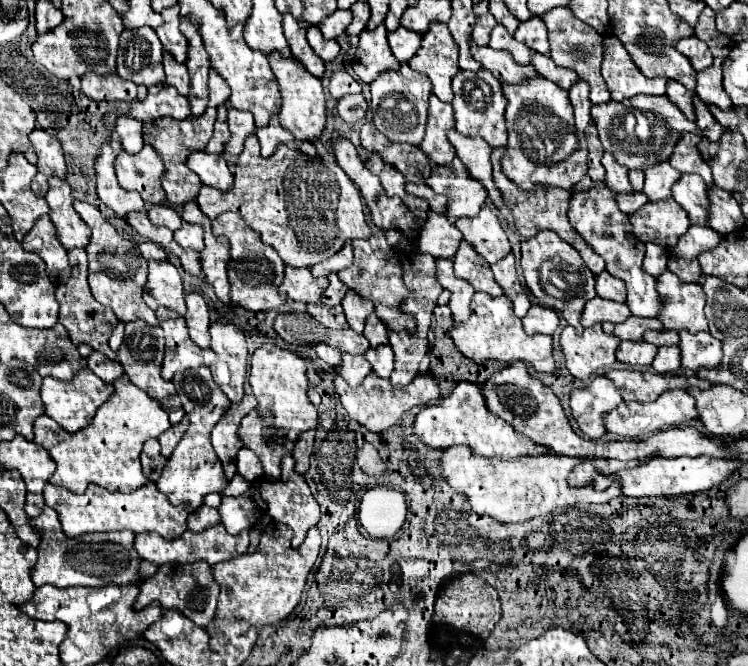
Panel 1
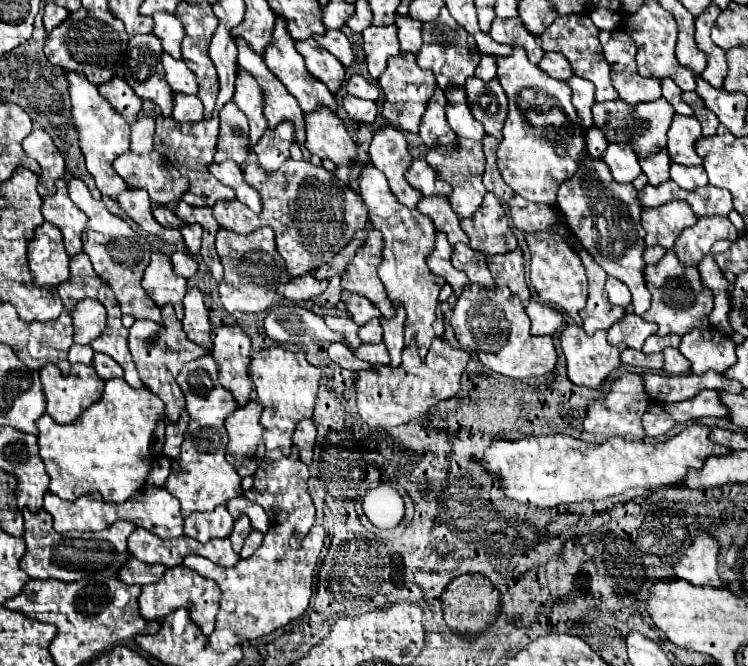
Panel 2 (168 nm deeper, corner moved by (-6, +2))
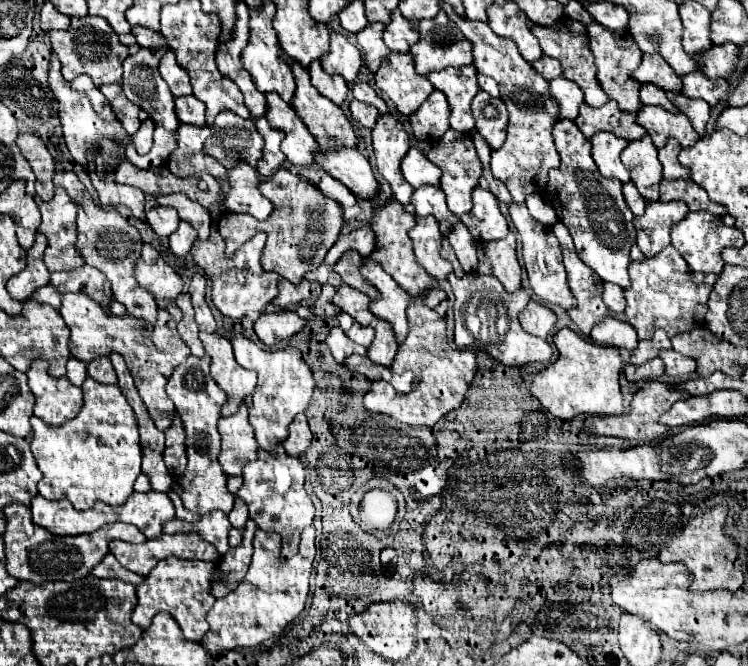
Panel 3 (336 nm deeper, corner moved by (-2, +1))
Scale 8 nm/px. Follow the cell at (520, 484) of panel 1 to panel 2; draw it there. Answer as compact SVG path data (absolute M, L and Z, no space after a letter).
M688 426L682 432L678 432L674 438L658 444L646 444L646 442L632 442L626 438L610 438L604 444L590 444L576 440L568 434L556 434L556 436L540 436L540 438L522 438L522 440L496 440L488 446L484 452L480 464L486 474L496 478L500 482L500 488L508 500L522 502L526 506L536 508L552 508L560 504L572 504L572 502L596 502L610 496L618 496L630 488L654 488L654 486L670 486L672 482L678 482L686 476L690 468L700 468L702 462L712 454L728 454L730 448L718 446L708 440L708 426Z

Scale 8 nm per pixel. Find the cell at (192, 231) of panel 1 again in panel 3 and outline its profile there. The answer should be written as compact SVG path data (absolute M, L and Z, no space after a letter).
M180 221L180 227L168 237L170 251L176 257L186 257L188 251L190 251L190 247L196 243L196 239L198 239L196 229L188 221Z

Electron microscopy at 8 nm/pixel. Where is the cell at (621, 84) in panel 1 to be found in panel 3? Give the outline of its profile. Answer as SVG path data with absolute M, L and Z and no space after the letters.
M588 23L586 27L588 31L588 47L594 55L594 63L596 63L596 77L598 77L598 83L600 87L604 89L604 93L614 99L618 103L618 107L622 111L638 111L642 107L640 103L640 97L638 97L638 89L640 89L640 83L636 83L630 73L636 71L636 67L640 65L640 59L642 59L642 53L640 49L636 47L636 43L632 41L632 35L628 31L624 33L618 33L618 31L610 31L606 29L604 25L600 23Z

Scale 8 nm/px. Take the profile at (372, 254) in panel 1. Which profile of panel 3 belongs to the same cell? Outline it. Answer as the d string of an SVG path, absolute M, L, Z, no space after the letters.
M346 251L334 265L334 271L342 275L342 281L358 291L362 291L364 295L368 295L370 299L378 297L378 291L374 291L374 287L370 283L364 281L364 277L360 275L360 261L362 257L356 251Z

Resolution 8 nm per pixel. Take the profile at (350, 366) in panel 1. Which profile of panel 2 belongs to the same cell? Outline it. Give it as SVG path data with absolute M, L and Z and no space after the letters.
M382 342L380 344L362 344L354 352L356 352L356 356L360 360L366 360L370 364L388 364L390 362L388 350L386 350L386 346Z

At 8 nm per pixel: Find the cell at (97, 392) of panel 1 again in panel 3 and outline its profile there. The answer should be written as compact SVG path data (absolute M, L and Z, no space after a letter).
M36 359L28 369L28 387L36 397L34 415L52 427L74 419L82 405L82 389L74 387L66 377L54 379L48 375L48 363Z

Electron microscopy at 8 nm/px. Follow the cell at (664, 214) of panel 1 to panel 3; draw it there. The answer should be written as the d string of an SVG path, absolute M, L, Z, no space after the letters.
M652 201L642 217L636 217L636 243L646 257L654 257L670 245L670 229L688 215L686 203Z

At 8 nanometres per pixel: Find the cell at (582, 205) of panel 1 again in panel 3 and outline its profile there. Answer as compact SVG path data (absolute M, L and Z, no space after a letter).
M556 121L552 129L556 151L560 153L560 167L548 173L546 199L554 205L558 219L568 227L580 259L594 271L602 281L630 287L628 265L630 247L636 243L636 229L632 225L632 211L624 203L622 183L600 175L592 155L590 141L580 135L574 121Z

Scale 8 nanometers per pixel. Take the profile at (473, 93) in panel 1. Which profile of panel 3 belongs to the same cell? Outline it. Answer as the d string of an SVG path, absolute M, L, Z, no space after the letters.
M480 91L472 101L472 113L476 119L476 129L490 143L490 149L498 149L506 139L508 111L502 99L490 97L486 91Z

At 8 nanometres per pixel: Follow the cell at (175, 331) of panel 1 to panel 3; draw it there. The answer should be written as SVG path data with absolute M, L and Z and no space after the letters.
M162 309L158 311L158 321L154 323L152 341L158 349L158 369L168 379L172 375L174 367L178 367L180 363L184 363L188 359L190 349L180 339L180 335L176 331L176 323Z

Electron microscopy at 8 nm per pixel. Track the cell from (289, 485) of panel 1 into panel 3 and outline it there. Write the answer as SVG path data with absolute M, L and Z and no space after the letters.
M258 451L258 459L244 465L242 487L238 495L250 509L250 519L266 533L278 533L284 539L296 539L304 527L312 525L314 505L304 489L304 467L300 459L286 453Z

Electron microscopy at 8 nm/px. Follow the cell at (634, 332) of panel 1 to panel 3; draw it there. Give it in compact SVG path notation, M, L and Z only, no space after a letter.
M604 317L592 331L590 337L598 343L598 345L612 345L612 347L622 347L632 351L638 345L638 337L636 331L630 323L626 321L618 321L614 317Z

